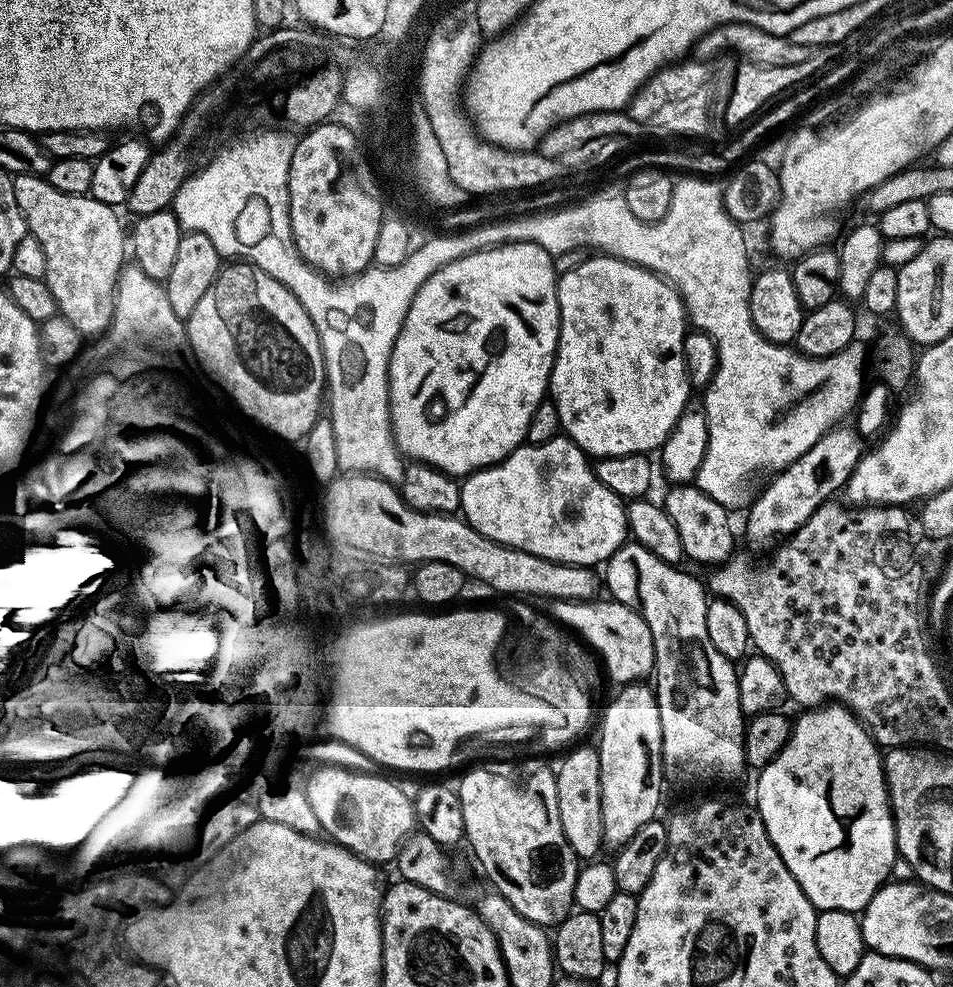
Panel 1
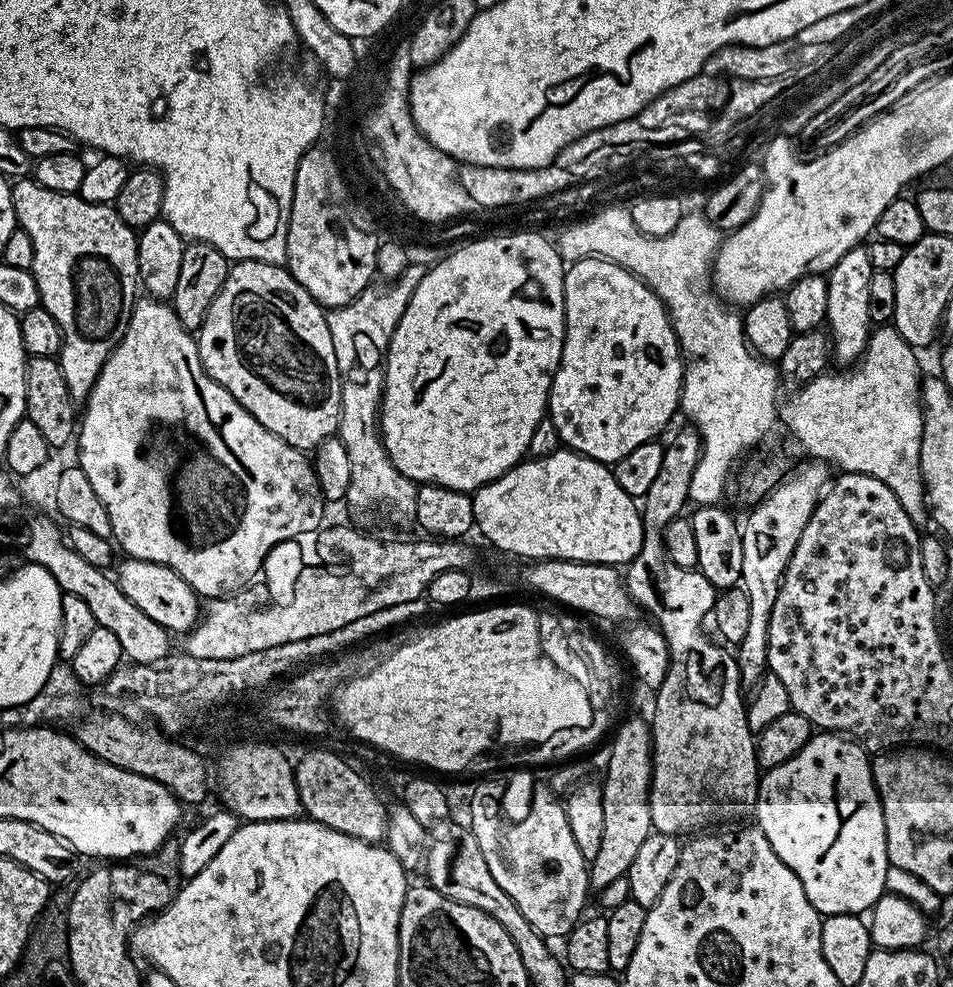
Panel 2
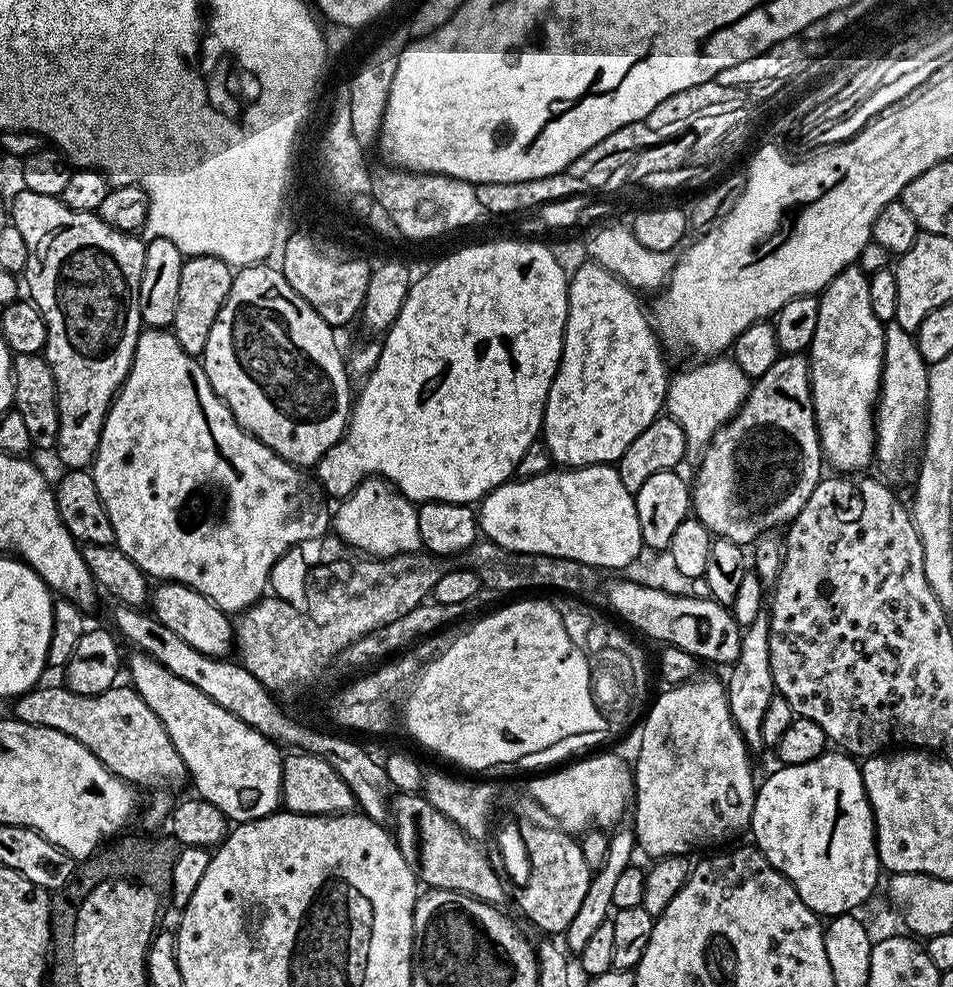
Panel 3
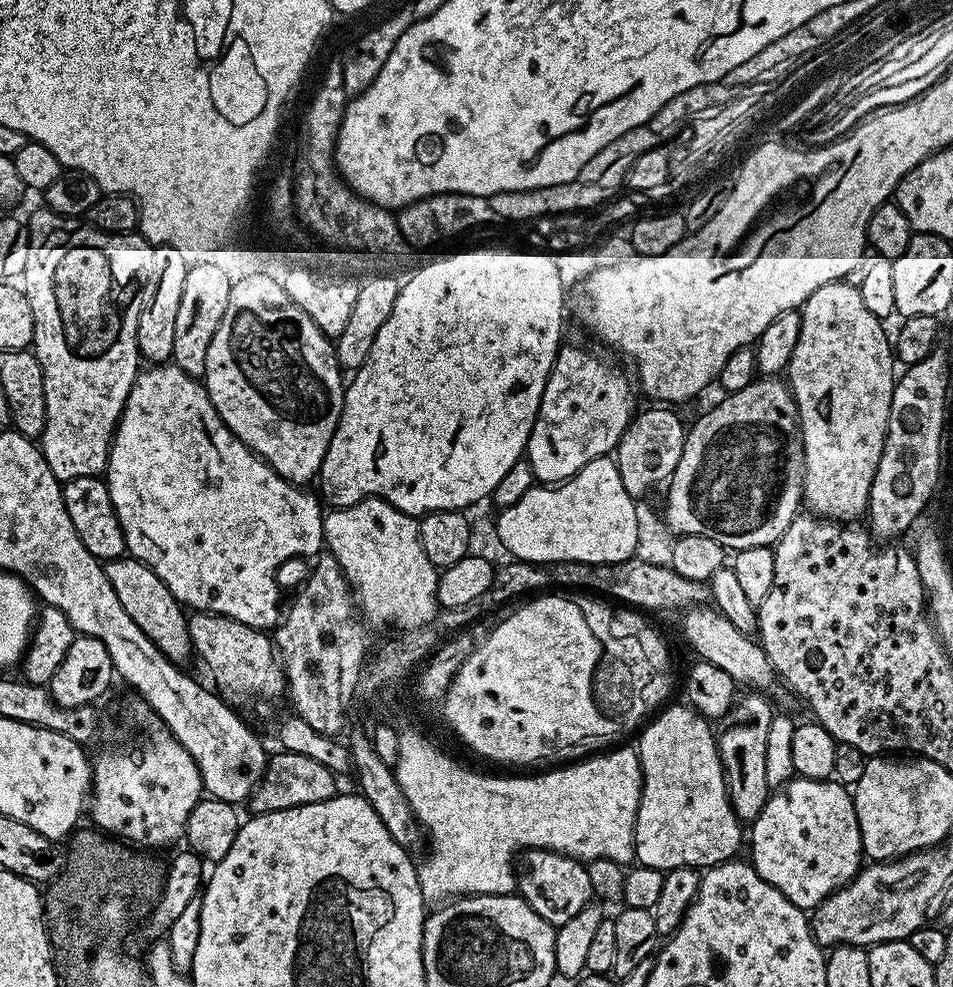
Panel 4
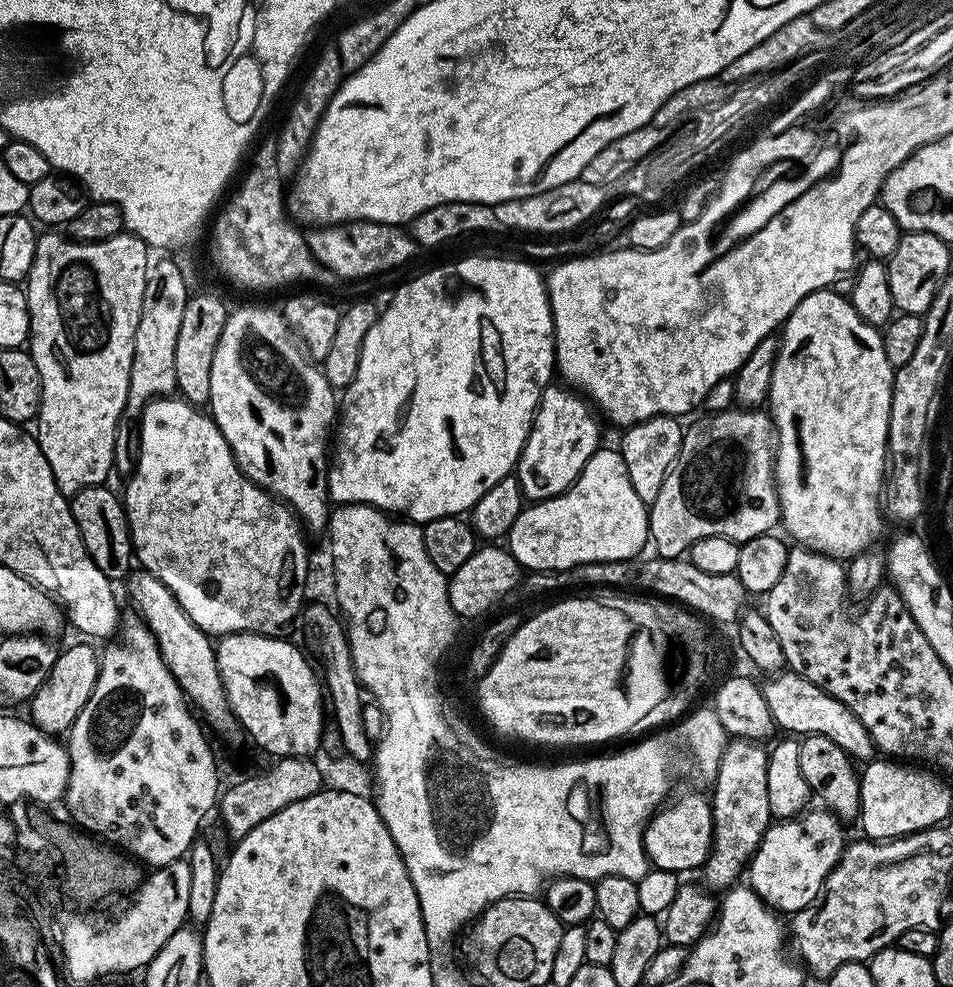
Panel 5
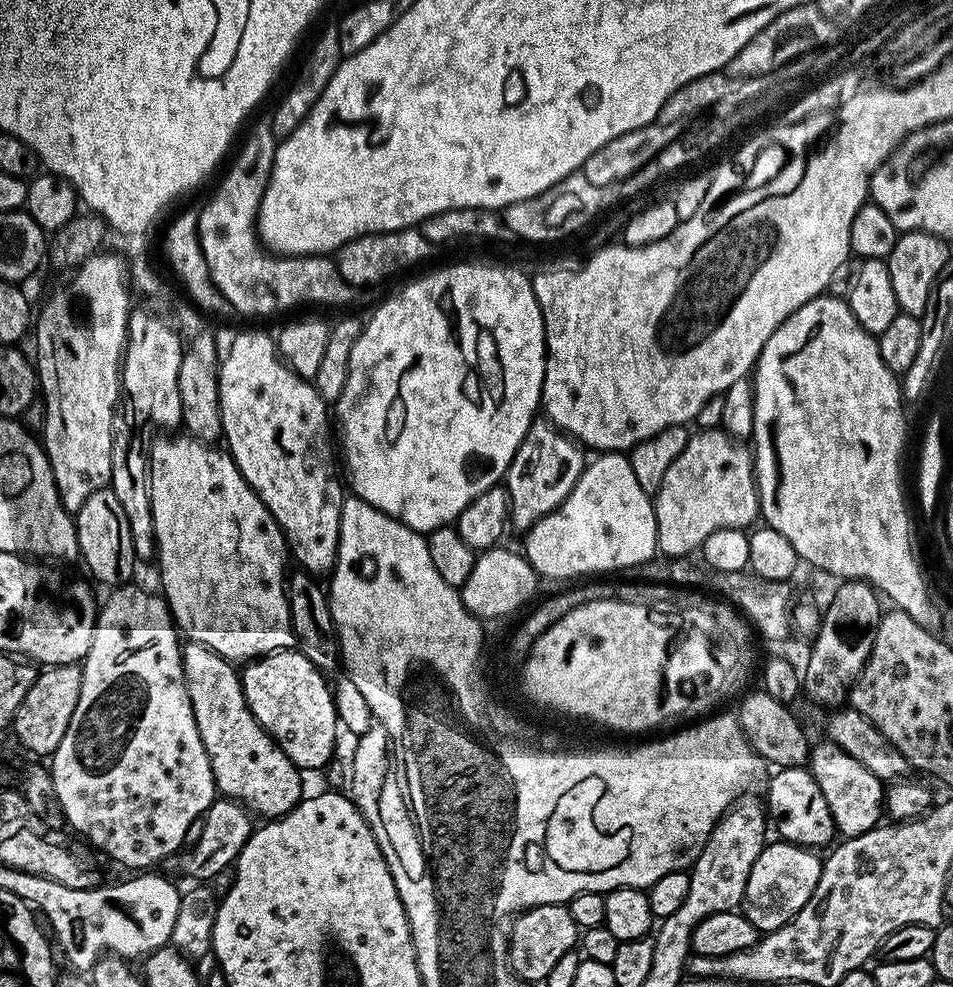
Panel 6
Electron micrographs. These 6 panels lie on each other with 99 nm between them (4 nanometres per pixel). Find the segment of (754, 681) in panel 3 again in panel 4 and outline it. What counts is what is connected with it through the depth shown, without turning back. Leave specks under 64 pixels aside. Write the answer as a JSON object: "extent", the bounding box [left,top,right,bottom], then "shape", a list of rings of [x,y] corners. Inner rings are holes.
{"extent":[718,691,774,822],"shape":[[[763,691],[745,692],[748,693],[741,695],[722,718],[724,729],[719,729],[718,743],[732,808],[740,821],[751,822],[758,818],[770,795],[770,785],[766,782],[766,734],[770,734],[774,709]]]}

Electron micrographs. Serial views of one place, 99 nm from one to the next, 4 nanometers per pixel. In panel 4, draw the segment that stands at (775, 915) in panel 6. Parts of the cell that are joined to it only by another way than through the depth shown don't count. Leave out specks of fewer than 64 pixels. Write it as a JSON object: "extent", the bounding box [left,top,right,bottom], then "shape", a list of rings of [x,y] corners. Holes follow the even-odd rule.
{"extent":[750,778,864,910],"shape":[[[832,778],[789,780],[783,787],[769,795],[766,806],[760,811],[758,818],[750,824],[750,844],[752,840],[750,863],[756,867],[761,878],[770,882],[770,886],[777,888],[786,898],[790,898],[794,906],[805,910],[815,910],[831,892],[851,882],[862,867],[864,847],[852,792],[840,784],[835,784],[834,781]]]}

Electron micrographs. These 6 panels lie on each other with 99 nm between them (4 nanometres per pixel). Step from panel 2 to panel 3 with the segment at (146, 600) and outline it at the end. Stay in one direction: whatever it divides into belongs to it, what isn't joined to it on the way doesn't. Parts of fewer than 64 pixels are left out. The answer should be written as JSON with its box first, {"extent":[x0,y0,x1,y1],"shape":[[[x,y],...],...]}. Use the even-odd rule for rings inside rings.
{"extent":[150,583,234,658],"shape":[[[157,583],[150,596],[150,608],[157,620],[170,626],[170,630],[174,630],[174,634],[178,634],[178,638],[182,638],[182,642],[194,646],[194,650],[207,656],[221,658],[227,657],[233,651],[234,624],[229,613],[222,611],[210,598],[198,594],[198,590],[185,584]]]}

